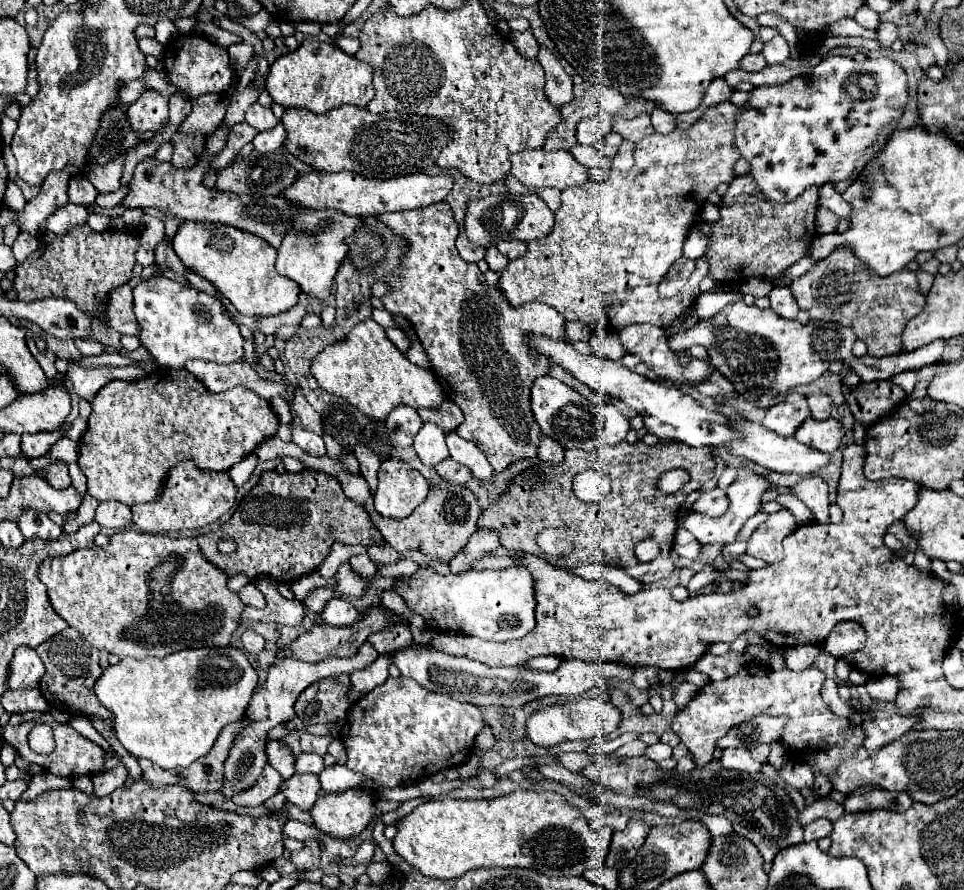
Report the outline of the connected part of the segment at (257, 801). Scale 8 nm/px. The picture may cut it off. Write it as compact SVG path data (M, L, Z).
M270 766L264 768L264 772L260 774L260 778L256 780L256 784L252 788L248 788L246 792L238 794L232 798L232 802L236 806L262 806L270 796L278 794L280 784L284 782L284 778Z

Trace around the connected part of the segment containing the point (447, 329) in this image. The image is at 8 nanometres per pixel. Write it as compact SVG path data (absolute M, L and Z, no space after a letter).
M446 202L430 204L408 212L380 214L380 220L410 242L410 248L402 260L402 268L386 280L392 286L392 292L386 294L382 302L388 312L402 314L412 322L418 340L422 342L432 362L434 376L438 378L446 396L454 400L462 410L464 422L456 430L458 436L474 442L486 454L492 468L498 472L506 470L518 460L534 458L538 450L540 428L536 426L536 420L530 410L530 388L538 376L548 374L550 360L546 356L538 356L534 350L528 348L528 334L534 332L550 336L554 340L566 340L564 318L554 308L541 302L525 304L518 310L508 304L508 300L498 288L488 286L478 266L460 258L454 244L460 230Z

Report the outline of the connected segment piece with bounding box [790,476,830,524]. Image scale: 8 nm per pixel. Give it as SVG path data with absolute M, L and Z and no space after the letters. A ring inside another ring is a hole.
M806 476L796 486L790 488L790 494L800 498L814 514L820 524L830 522L830 500L828 500L828 484L820 476Z

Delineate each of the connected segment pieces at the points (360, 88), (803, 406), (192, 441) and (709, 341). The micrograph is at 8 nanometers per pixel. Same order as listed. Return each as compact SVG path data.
M316 38L304 40L294 52L278 58L270 66L266 88L276 104L284 108L308 108L314 114L326 114L344 104L366 106L374 98L372 66L342 52L336 44Z
M798 392L786 394L778 404L774 404L764 418L764 426L778 432L780 436L794 436L796 428L810 416L806 396Z
M156 368L136 382L114 380L96 394L88 430L80 438L78 464L88 478L88 494L100 502L118 500L130 506L156 502L162 494L166 474L178 462L192 460L200 470L228 470L252 454L260 442L274 436L278 424L270 402L244 386L234 386L226 392L210 392L184 368Z
M744 302L728 304L714 318L700 320L692 328L684 328L676 334L670 334L668 342L670 348L676 352L688 350L694 344L704 344L708 348L712 364L720 370L720 374L732 382L736 392L748 394L748 400L756 402L758 406L770 406L790 388L818 380L826 372L828 364L834 360L854 368L866 382L874 382L890 380L894 374L905 370L936 364L936 360L942 360L942 352L946 348L946 342L936 340L910 354L896 354L878 359L871 356L854 358L852 346L856 342L856 334L852 332L852 328L822 320L810 320L808 324L800 324L798 320L784 320L776 316L770 308L760 310L758 306L746 306Z

